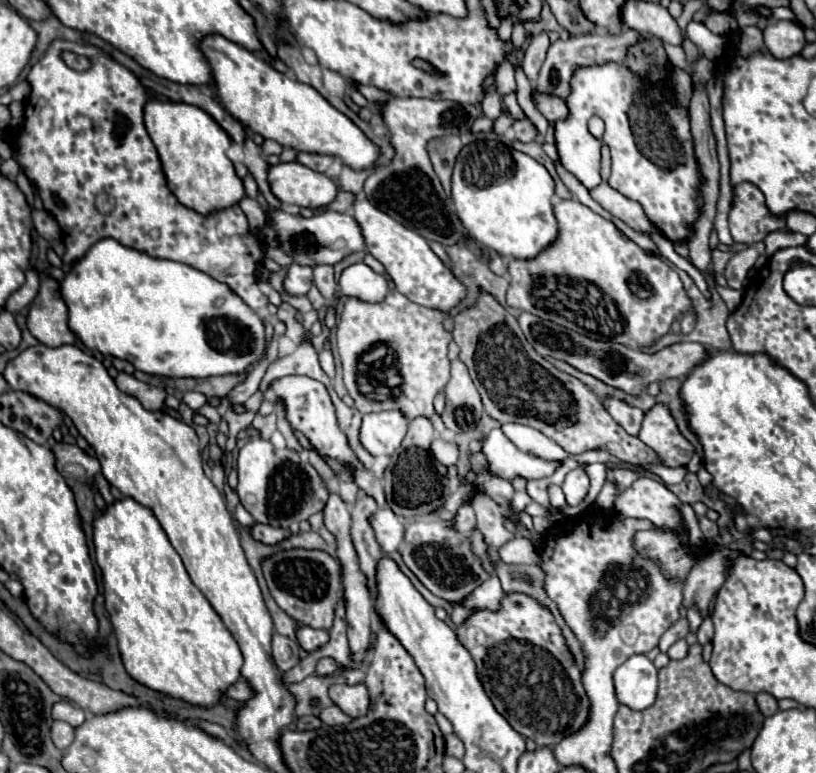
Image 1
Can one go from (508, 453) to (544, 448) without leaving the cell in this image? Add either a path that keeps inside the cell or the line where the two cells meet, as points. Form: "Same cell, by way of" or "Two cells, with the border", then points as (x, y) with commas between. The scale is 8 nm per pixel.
Two cells, with the border (500, 428), (520, 450), (541, 459), (561, 460)

